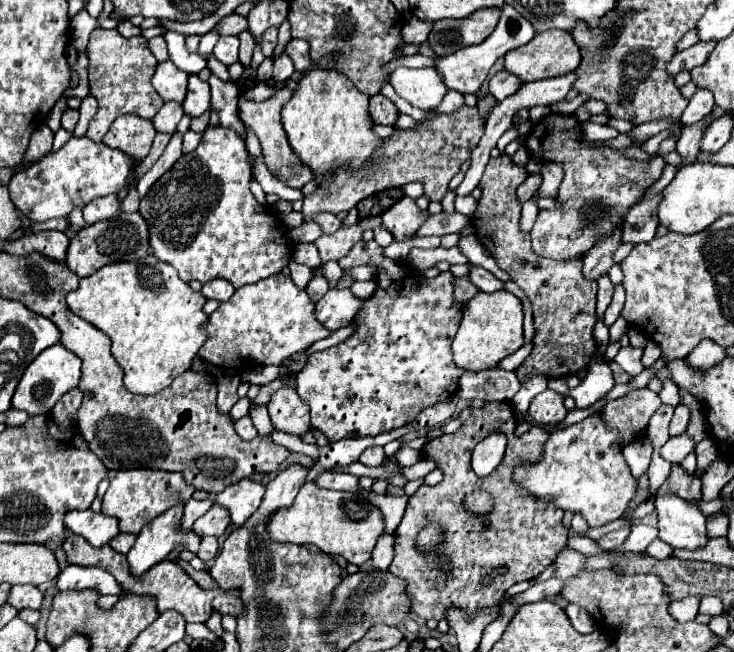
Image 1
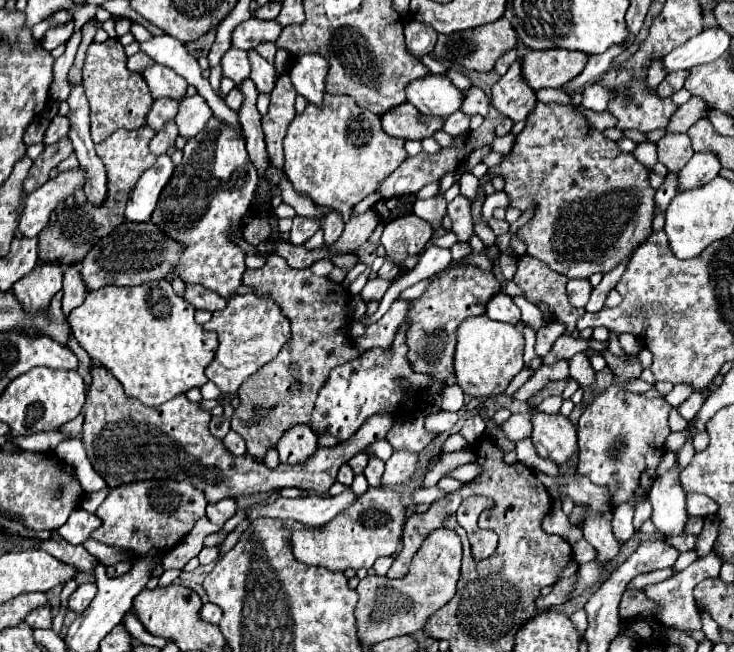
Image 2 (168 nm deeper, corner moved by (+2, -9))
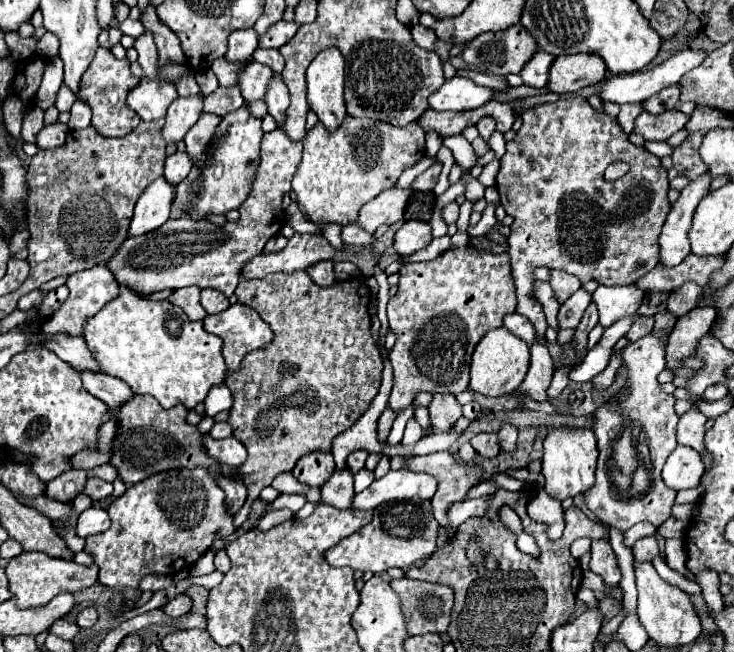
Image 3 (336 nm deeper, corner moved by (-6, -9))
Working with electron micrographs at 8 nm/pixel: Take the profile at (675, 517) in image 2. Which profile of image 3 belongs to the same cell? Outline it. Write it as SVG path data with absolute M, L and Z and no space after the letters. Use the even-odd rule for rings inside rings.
M677 446L669 454L663 468L665 484L677 492L697 486L703 474L705 474L705 466L701 456L689 446Z

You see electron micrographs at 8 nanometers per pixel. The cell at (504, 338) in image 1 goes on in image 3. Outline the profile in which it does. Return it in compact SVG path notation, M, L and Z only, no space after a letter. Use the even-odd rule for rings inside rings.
M495 328L481 338L479 346L473 352L469 388L483 396L511 394L523 382L527 368L529 368L529 346L523 340L515 338L507 328Z

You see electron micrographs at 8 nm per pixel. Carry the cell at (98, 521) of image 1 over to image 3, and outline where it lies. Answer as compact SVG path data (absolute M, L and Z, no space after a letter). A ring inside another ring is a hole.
M87 508L85 512L81 512L79 522L77 522L77 534L79 536L89 536L89 534L99 534L105 532L111 524L111 518L107 514L107 510L103 508Z

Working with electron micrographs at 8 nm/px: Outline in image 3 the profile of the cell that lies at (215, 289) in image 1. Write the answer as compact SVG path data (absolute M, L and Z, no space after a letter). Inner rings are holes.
M207 288L207 290L201 290L201 306L205 308L207 314L219 314L219 312L227 310L231 304L223 294Z

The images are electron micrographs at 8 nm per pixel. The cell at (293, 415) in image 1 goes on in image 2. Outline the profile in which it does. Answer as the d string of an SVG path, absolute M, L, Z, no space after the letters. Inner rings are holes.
M291 426L277 442L279 460L287 464L299 464L317 450L317 436L309 426Z

